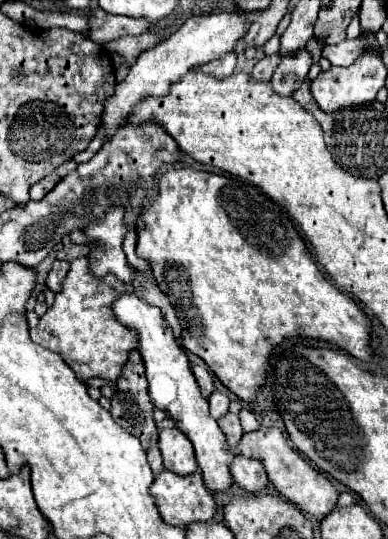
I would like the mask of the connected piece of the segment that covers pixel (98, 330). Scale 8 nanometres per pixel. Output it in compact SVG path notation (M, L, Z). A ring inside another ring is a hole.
M88 258L74 260L62 290L56 294L48 312L38 320L38 326L30 330L30 338L40 346L58 352L82 382L90 378L118 380L130 350L136 350L136 334L112 316L116 292L120 292L120 280L116 282L114 276L96 280L96 276L90 276L88 272Z

